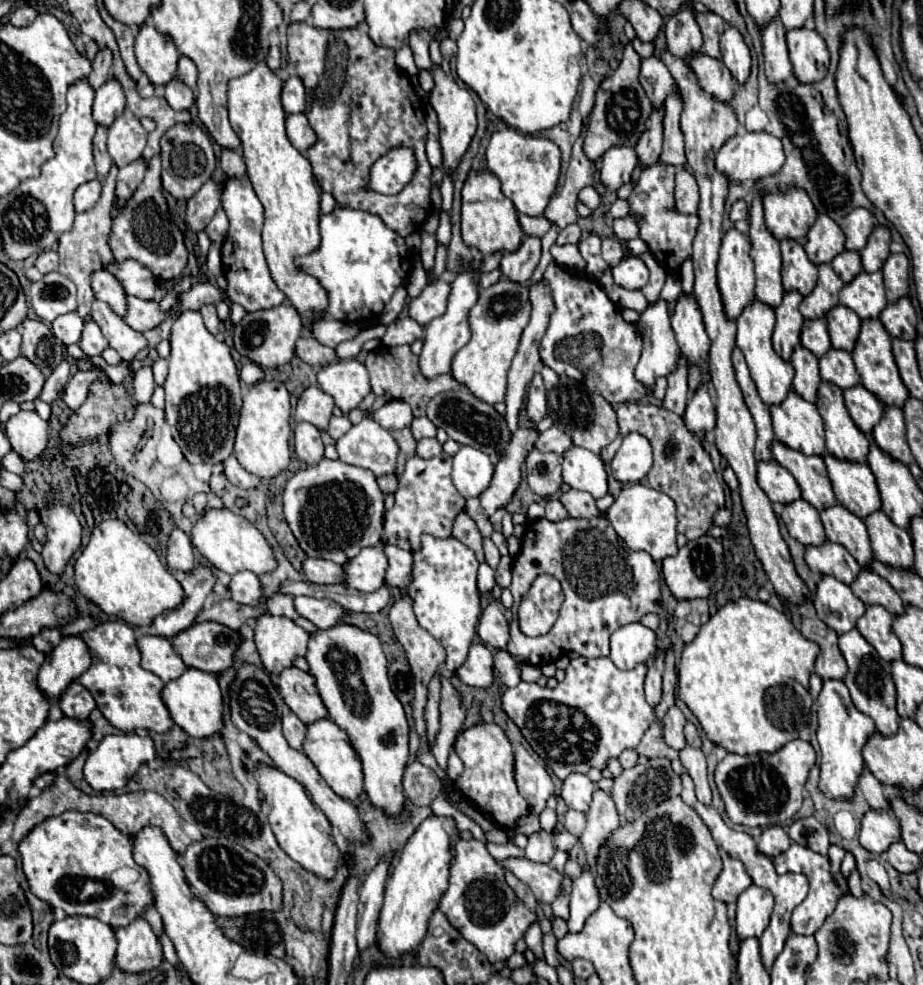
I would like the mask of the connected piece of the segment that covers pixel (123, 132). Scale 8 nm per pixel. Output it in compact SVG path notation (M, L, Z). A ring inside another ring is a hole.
M124 114L114 120L114 124L108 128L108 152L118 168L142 156L146 136L148 134L136 116Z

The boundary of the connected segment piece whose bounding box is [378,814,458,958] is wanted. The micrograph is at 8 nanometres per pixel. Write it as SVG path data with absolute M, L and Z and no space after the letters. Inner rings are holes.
M430 814L404 844L388 878L378 920L378 944L386 956L396 958L402 952L414 952L424 940L428 920L438 908L442 892L446 892L450 864L454 860L454 836L458 836L458 828L452 818Z

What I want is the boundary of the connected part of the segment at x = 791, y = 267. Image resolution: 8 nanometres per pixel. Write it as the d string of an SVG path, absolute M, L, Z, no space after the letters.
M782 240L782 286L784 292L796 290L802 296L808 296L818 282L818 270L808 260L804 248L798 242Z

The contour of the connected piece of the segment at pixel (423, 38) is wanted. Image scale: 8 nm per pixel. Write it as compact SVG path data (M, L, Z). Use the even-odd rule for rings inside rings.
M422 30L422 32L412 32L410 34L410 48L412 48L412 54L414 54L414 60L416 60L416 66L422 70L430 70L432 66L432 60L430 60L430 54L428 54L428 44L430 44L432 36L430 32Z

